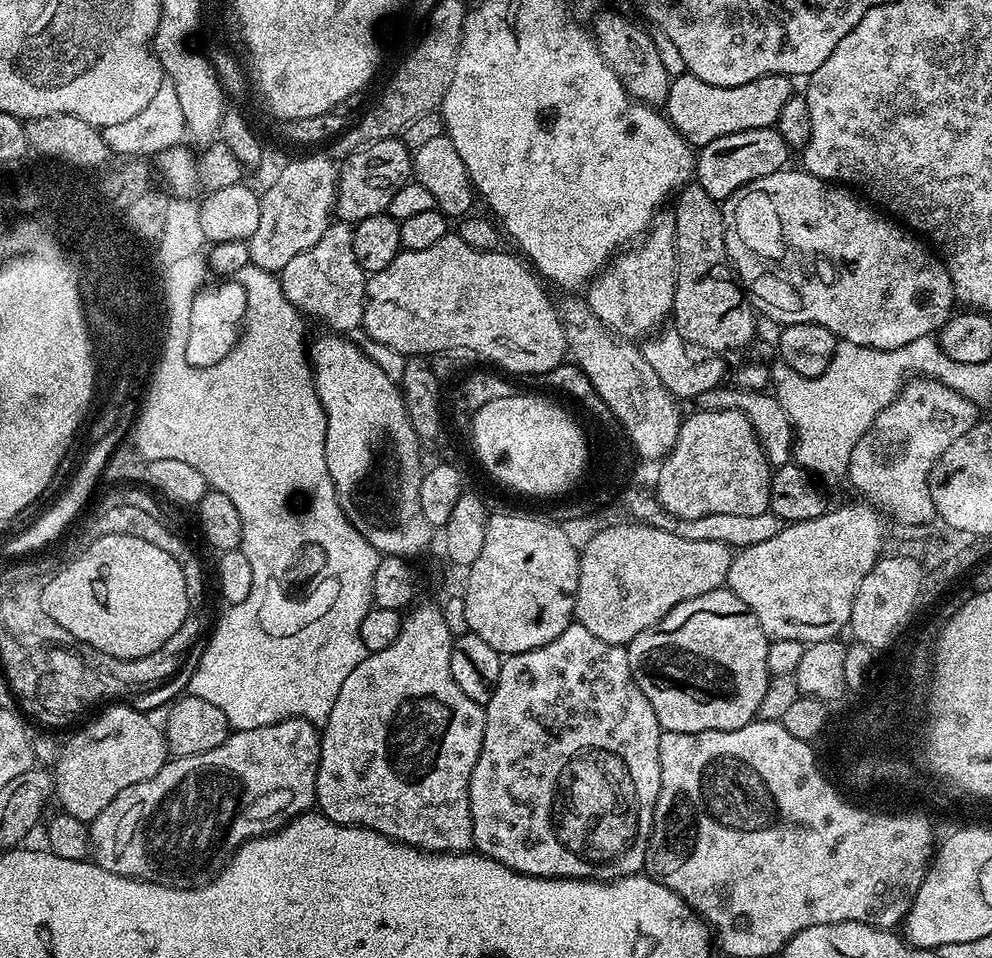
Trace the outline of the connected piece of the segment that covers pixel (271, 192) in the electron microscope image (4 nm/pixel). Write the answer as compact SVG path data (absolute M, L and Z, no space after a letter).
M327 155L304 156L301 160L292 160L276 176L276 181L269 186L260 196L260 213L258 214L258 228L246 243L251 263L256 267L278 274L302 250L314 246L318 238L328 229L330 221L334 216L336 206L336 181L338 179L338 168Z

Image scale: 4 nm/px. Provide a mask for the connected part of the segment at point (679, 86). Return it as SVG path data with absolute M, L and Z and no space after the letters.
M691 74L677 76L668 85L666 115L685 140L703 146L726 134L773 127L782 106L794 95L793 81L787 76L763 76L742 86L710 86Z

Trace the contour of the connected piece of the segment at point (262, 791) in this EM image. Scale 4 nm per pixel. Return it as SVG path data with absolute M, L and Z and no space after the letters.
M289 718L274 722L270 726L258 726L254 730L233 731L226 738L226 742L222 742L222 746L214 746L214 750L206 750L202 754L190 754L169 759L168 763L162 766L162 770L158 770L158 774L154 774L154 778L146 778L146 782L138 782L118 793L114 802L110 802L110 806L106 806L106 810L102 810L102 814L98 814L90 822L88 839L91 855L94 857L95 863L99 864L101 868L110 870L110 874L129 876L135 880L149 880L155 884L162 884L165 888L199 888L212 879L214 875L212 864L219 865L221 862L227 861L228 857L244 841L283 828L288 821L296 816L301 816L315 805L319 761L320 732L317 725L311 724L309 720Z

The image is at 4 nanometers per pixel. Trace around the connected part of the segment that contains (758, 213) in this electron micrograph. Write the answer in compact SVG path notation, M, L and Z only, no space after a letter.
M781 170L774 174L766 174L766 178L754 178L754 182L739 188L733 196L728 197L722 204L728 257L732 260L732 267L736 269L736 275L745 293L755 301L759 311L763 315L765 312L770 319L777 320L777 325L780 326L797 324L798 322L814 322L818 326L826 326L826 330L833 332L840 340L854 342L858 346L866 346L867 348L877 348L878 350L894 350L906 346L906 342L914 342L914 338L939 333L946 321L950 319L950 313L953 311L953 309L951 310L952 304L957 303L952 279L943 260L934 258L933 253L911 231L902 230L899 223L893 222L883 211L869 206L855 191L835 182L825 183L817 176L811 176L803 170L788 171Z

